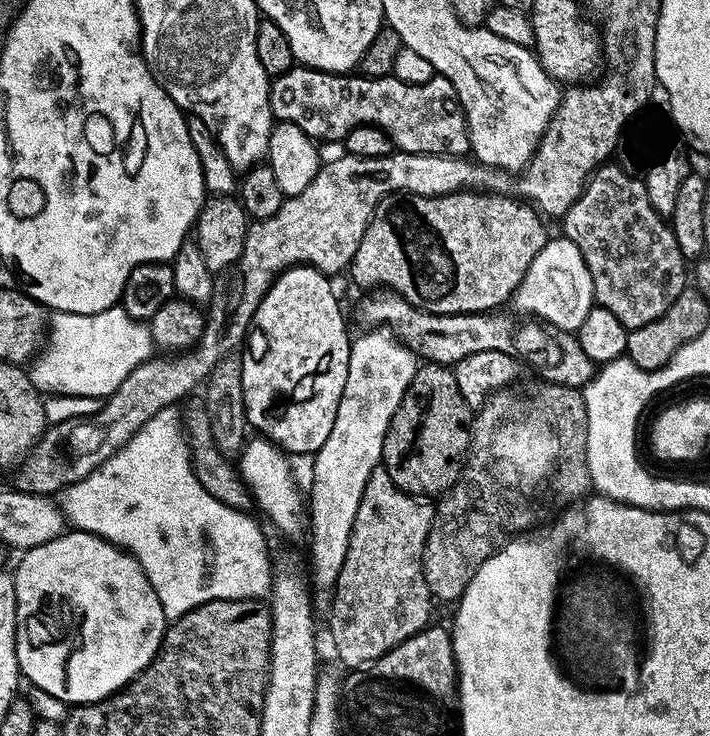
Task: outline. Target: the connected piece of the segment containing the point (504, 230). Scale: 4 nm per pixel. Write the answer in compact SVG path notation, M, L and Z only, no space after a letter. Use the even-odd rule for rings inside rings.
M469 190L445 196L397 194L384 200L376 207L352 259L353 282L360 288L368 288L364 290L395 292L408 304L434 316L491 313L499 309L496 308L499 304L507 305L526 278L530 264L550 239L541 213L531 204L510 200L507 196Z

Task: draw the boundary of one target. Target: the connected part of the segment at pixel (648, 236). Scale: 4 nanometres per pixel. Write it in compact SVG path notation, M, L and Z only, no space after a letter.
M616 162L605 164L588 181L578 202L574 202L574 206L570 206L568 213L563 216L562 224L563 235L574 241L578 250L582 250L594 282L595 303L610 310L610 314L614 314L614 318L618 318L624 328L631 330L654 322L654 318L662 318L662 314L666 314L666 310L670 310L670 306L684 292L686 257L682 250L678 250L671 223L659 216L654 206L650 206L650 194L646 194L643 179L635 180L627 176Z

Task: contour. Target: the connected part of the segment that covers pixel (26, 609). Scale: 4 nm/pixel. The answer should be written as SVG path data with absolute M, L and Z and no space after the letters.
M68 530L56 537L55 540L46 542L37 548L29 548L23 553L20 565L14 568L16 578L16 601L18 602L18 614L16 615L16 653L18 654L18 666L20 675L25 681L33 685L33 689L54 694L54 698L61 700L69 706L81 704L93 704L99 700L105 700L115 692L121 691L135 678L146 665L152 663L160 644L164 641L164 629L166 621L162 602L158 598L156 588L148 580L148 576L142 570L138 561L125 552L111 544L108 540L96 536L93 532L81 532L79 530Z

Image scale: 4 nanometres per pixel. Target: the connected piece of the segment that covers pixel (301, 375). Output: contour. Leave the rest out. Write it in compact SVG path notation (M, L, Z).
M297 266L288 269L287 272L280 273L280 276L272 283L272 289L268 291L264 300L261 302L256 316L252 320L251 331L246 337L246 349L248 348L248 357L243 357L242 374L242 394L245 395L245 418L247 423L257 428L259 435L265 440L283 448L289 454L304 456L315 454L320 451L324 443L330 438L331 431L334 430L334 422L338 414L340 399L344 394L344 387L348 378L348 363L350 362L350 352L352 350L352 340L348 336L348 324L344 321L344 312L340 309L340 300L336 297L336 292L332 289L333 281L325 276L323 272L319 272L317 268L309 268L307 266Z

